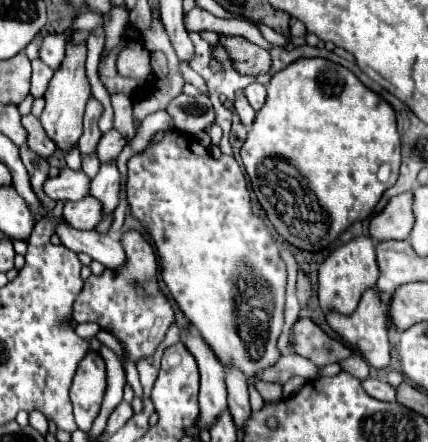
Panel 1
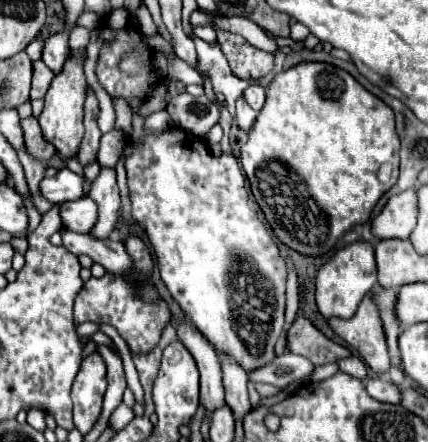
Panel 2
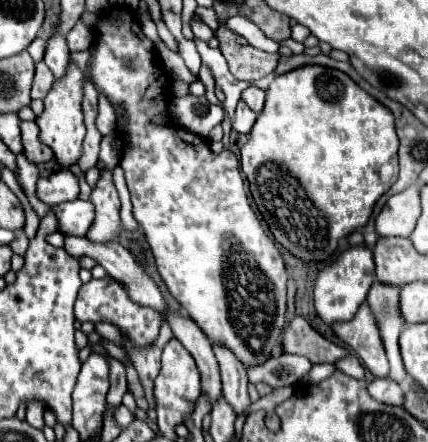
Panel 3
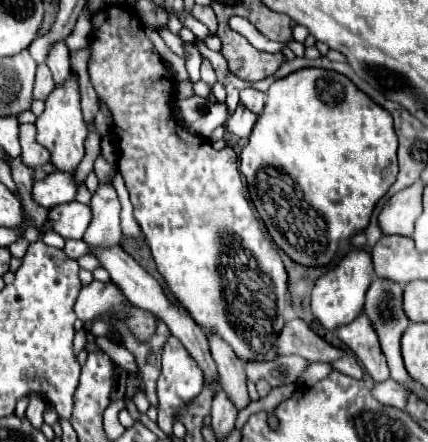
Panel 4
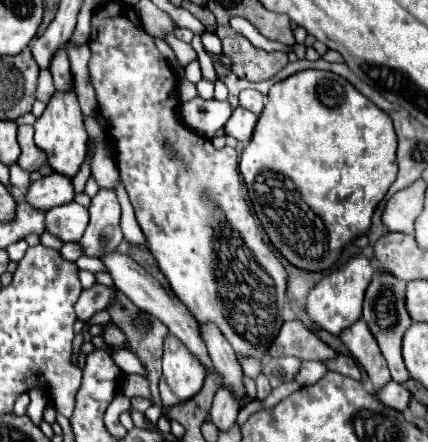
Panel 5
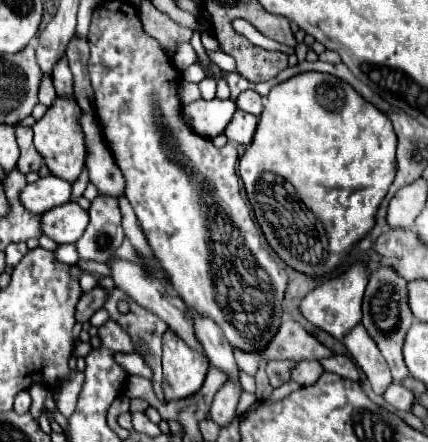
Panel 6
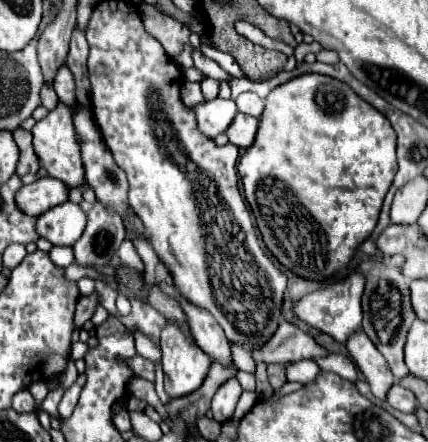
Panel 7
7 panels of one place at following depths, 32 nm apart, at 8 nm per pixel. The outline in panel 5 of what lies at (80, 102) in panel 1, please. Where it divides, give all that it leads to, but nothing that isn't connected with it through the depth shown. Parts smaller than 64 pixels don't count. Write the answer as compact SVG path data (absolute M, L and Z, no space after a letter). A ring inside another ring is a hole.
M74 84L68 90L58 90L52 94L44 114L36 120L34 130L36 130L34 134L36 146L40 146L48 154L48 164L54 168L54 172L74 178L86 156L86 142L88 142L88 132L84 128L84 118L80 112L78 96L74 92Z

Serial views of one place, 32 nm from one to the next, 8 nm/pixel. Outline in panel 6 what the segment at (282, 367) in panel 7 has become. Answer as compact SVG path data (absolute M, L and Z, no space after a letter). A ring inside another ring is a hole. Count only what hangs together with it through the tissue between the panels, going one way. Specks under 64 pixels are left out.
M270 360L268 366L266 366L266 374L270 378L272 388L278 388L280 384L290 382L290 374L296 368L296 364L298 362L294 362L294 360L278 360L278 362L276 360Z

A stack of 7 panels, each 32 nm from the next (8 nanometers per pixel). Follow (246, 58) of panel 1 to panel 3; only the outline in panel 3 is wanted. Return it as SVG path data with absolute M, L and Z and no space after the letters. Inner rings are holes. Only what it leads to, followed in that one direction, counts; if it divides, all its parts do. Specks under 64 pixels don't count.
M218 38L218 40L222 54L230 64L230 72L238 80L254 82L276 68L278 54L260 52L258 48L250 46L244 38Z

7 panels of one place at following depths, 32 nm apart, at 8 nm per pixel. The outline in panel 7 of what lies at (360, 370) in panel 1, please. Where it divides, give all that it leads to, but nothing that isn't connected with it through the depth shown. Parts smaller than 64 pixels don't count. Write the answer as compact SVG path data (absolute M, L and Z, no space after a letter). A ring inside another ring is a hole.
M328 354L324 358L316 358L316 362L324 372L334 372L334 374L346 378L346 380L352 380L352 382L356 380L356 366L348 356Z

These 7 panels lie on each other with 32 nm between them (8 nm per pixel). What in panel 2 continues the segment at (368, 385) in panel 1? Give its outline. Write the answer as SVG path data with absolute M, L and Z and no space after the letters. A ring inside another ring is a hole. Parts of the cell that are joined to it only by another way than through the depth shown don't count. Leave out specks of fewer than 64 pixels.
M370 378L364 382L364 388L372 398L376 398L380 402L390 402L390 404L400 402L400 388L394 386L392 382L386 382L380 378Z

